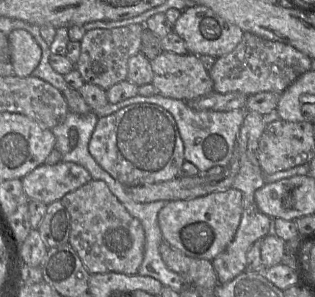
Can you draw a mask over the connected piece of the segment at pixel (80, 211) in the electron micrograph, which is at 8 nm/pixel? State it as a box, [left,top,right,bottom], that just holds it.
[60,179,144,274]

